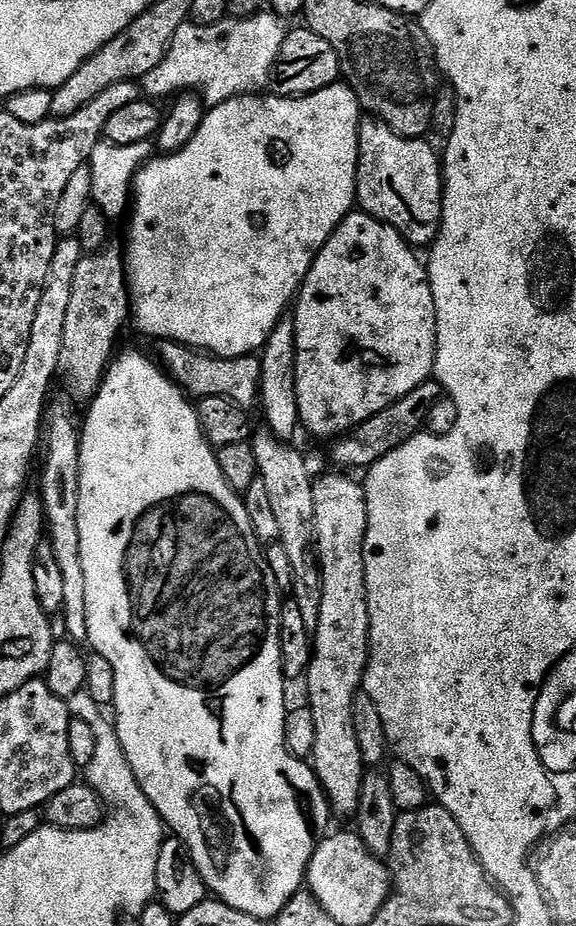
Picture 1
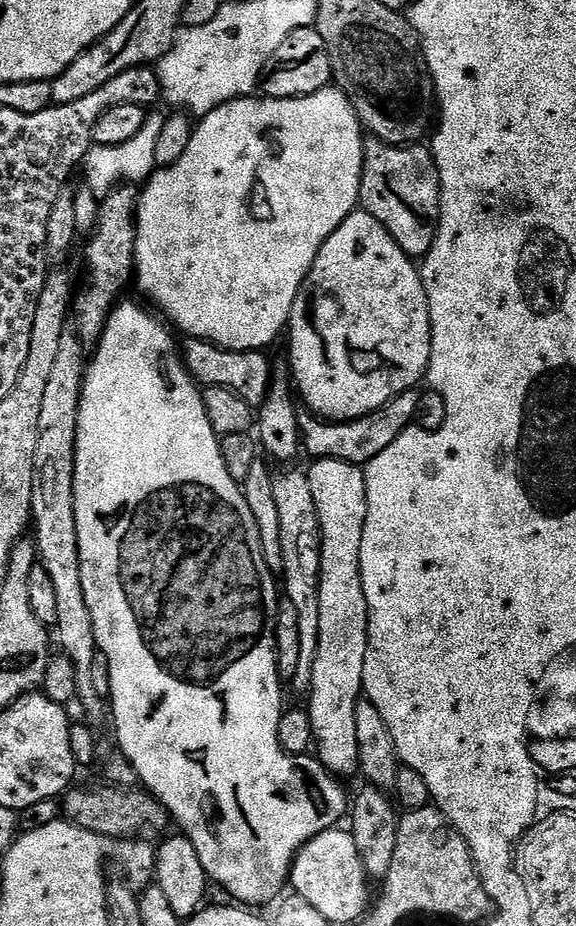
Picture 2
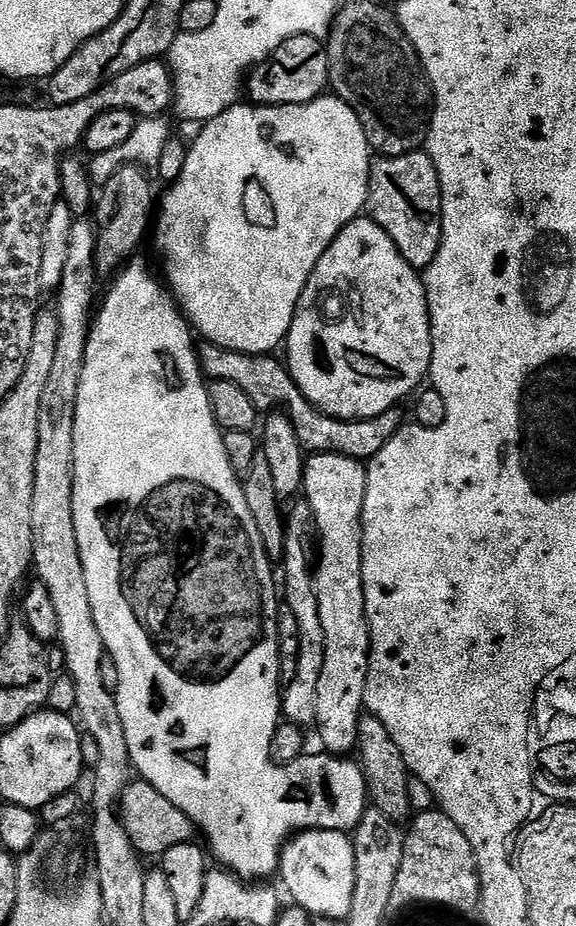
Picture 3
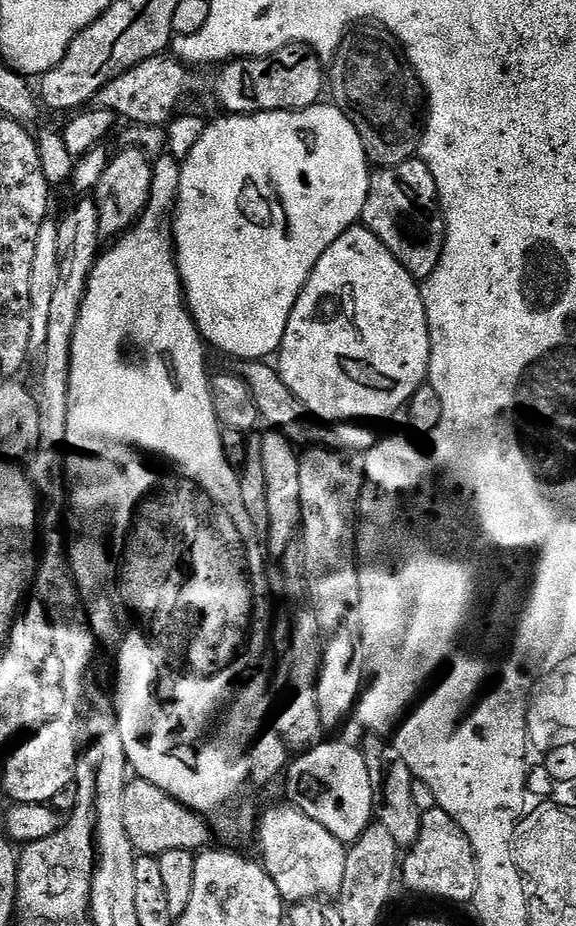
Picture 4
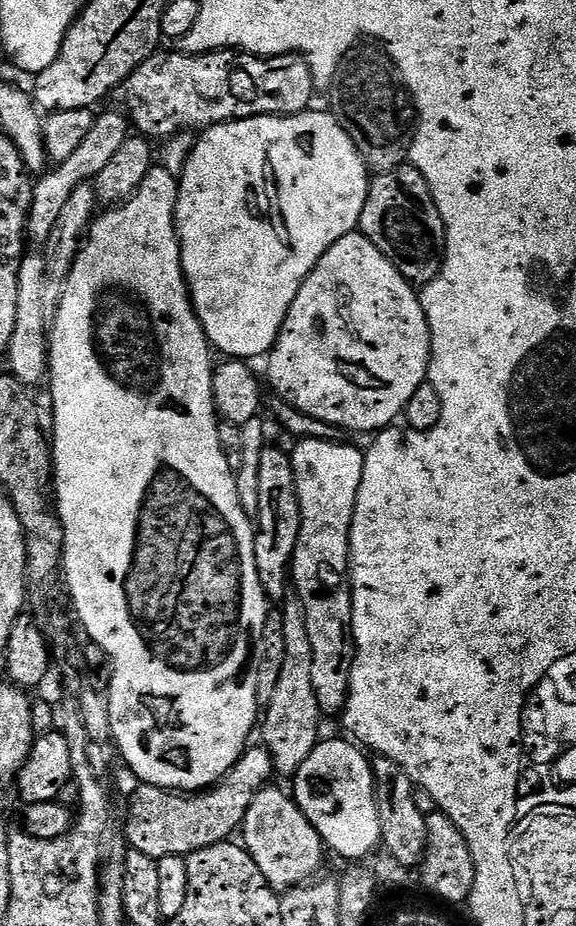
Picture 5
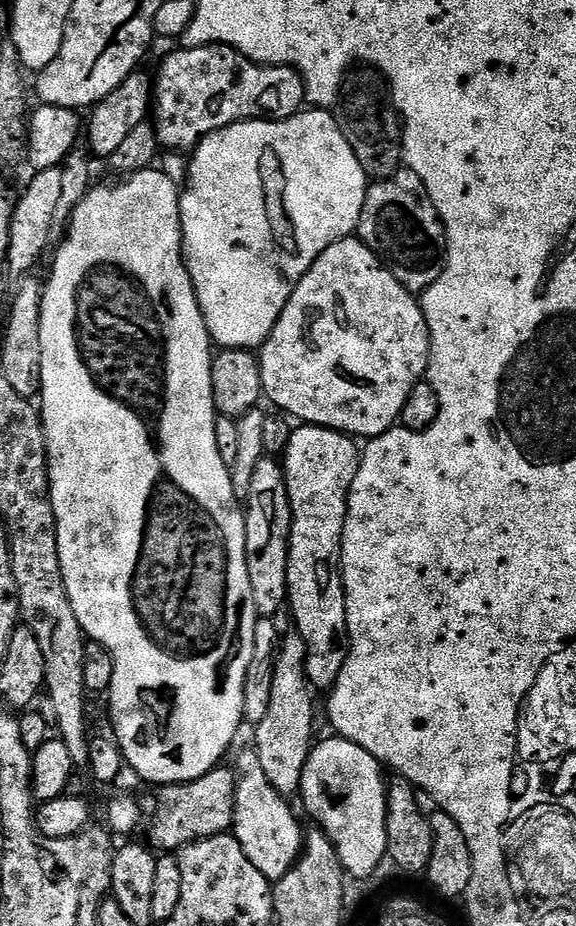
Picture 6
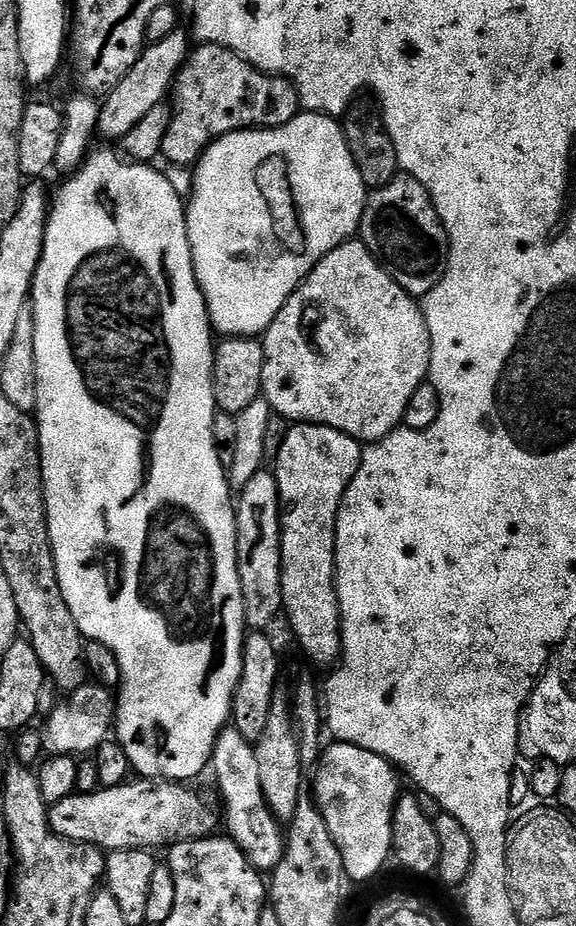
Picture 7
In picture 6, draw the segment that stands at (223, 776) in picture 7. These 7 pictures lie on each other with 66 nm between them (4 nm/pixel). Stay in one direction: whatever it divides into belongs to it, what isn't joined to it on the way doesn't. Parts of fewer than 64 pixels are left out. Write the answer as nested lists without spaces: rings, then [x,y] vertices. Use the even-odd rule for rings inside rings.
[[[256,751],[242,753],[236,764],[238,779],[234,835],[246,858],[250,858],[254,866],[258,866],[258,870],[268,881],[275,882],[284,877],[300,859],[306,832],[305,829],[300,829],[300,824],[288,805],[289,801],[278,790],[274,790],[274,786],[266,778]]]

